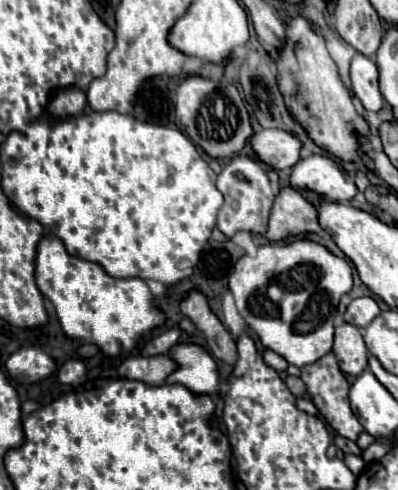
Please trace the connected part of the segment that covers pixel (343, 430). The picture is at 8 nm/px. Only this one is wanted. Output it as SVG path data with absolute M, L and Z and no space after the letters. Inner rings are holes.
M320 358L318 362L314 362L310 368L302 368L300 370L300 378L302 382L306 384L306 390L310 392L310 396L314 398L314 406L318 408L318 414L322 420L326 420L326 424L340 436L344 438L350 438L350 440L356 440L358 434L362 432L362 426L358 422L358 418L354 416L352 408L350 408L350 402L348 402L348 380L344 378L344 372L340 370L338 362L334 360L326 360L326 358Z

